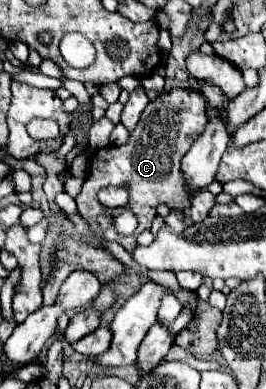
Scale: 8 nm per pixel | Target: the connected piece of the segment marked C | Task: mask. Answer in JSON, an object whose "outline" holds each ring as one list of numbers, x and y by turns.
{"outline":[[176,87,172,91,164,91,156,97,156,101,150,101,148,103,148,109,142,111,142,117,136,125,136,129,130,133,130,141,126,145,108,145,104,149,98,149,90,155,90,171,88,171,88,177,82,185,82,191,80,195,76,197,76,203,78,203,78,213,88,221,90,225,90,231,96,233,96,215,100,213,108,213,110,217,118,215,120,209,110,209,110,207,104,207,100,201,98,201,98,191,102,187,108,187,108,185,124,185,128,187,130,191,130,201,128,201,128,209,138,217,138,229,134,231,134,235,130,237,120,237,116,231,106,231,102,233,102,239,106,241,116,241,120,243,122,247,126,247,128,253,134,251,136,247,136,237,144,231,144,229,150,229,152,225,152,219,158,215,158,205,168,205,168,209,188,209,190,207,190,197,188,197,188,189,186,189,186,175,182,173,182,157,190,151,190,145,194,145,194,141,200,137,202,129,206,129,206,121,208,121,208,115,206,115,206,99,200,91,194,91,194,89,182,89,182,87]]}

